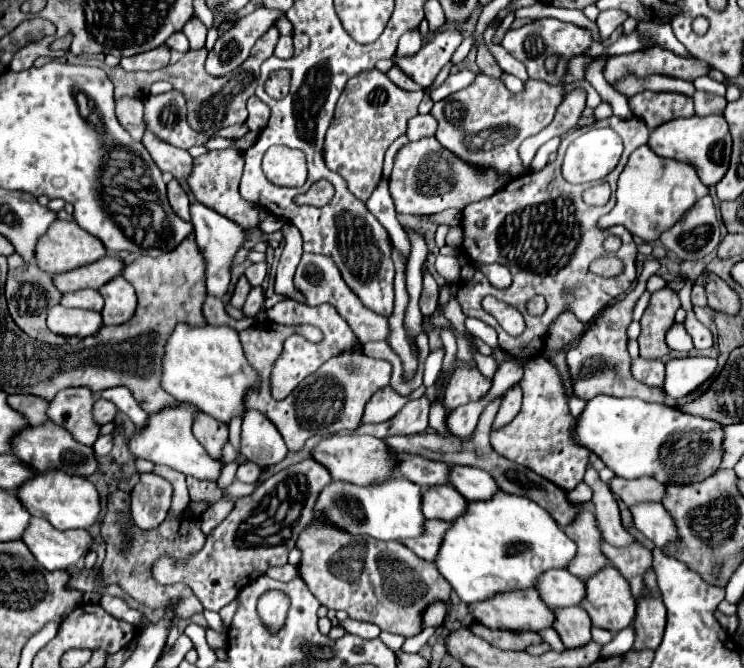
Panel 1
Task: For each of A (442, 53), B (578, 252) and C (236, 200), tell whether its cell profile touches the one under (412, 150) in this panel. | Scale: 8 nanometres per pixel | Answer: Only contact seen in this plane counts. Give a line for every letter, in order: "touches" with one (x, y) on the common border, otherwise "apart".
A: apart
B: touches (486, 197)
C: apart

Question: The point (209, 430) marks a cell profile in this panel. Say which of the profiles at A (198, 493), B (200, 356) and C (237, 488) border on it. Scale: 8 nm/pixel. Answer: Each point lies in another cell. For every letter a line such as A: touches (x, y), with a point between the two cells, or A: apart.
A: apart
B: touches (213, 418)
C: apart

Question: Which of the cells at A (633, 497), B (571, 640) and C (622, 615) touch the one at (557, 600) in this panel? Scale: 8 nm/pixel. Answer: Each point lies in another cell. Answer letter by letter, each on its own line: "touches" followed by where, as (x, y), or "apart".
A: apart
B: touches (567, 607)
C: touches (586, 592)

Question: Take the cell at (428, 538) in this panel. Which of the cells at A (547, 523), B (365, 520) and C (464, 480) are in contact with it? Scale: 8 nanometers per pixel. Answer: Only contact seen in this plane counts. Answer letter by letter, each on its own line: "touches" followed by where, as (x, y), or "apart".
A: touches (442, 542)
B: touches (420, 536)
C: apart

